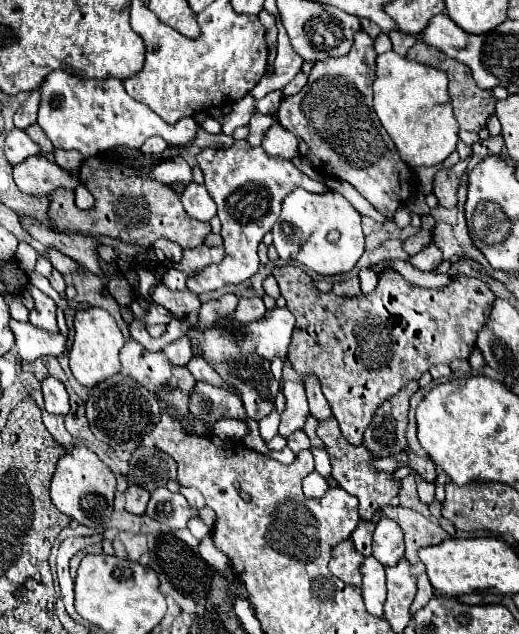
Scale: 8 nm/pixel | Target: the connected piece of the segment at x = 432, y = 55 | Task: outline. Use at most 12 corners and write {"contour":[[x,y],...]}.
{"contour":[[425,42],[407,58],[449,78],[461,130],[477,132],[495,114],[495,98],[477,88],[465,64]]}

